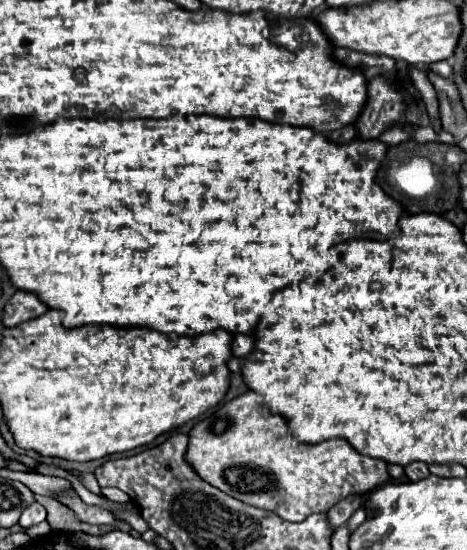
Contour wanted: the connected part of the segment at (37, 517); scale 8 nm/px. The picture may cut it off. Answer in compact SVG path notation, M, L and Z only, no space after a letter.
M32 503L22 511L18 525L20 527L32 527L32 525L38 525L42 521L46 521L46 509L40 503Z

